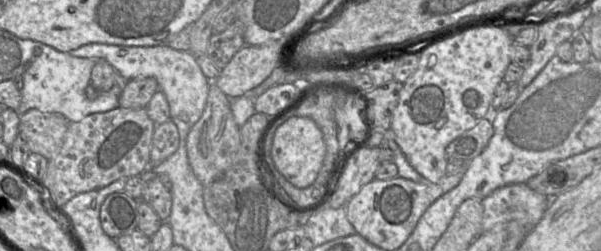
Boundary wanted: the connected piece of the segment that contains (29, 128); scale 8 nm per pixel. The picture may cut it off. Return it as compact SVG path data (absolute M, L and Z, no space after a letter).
M30 109L20 116L18 135L31 153L50 160L60 150L69 123L62 114Z

